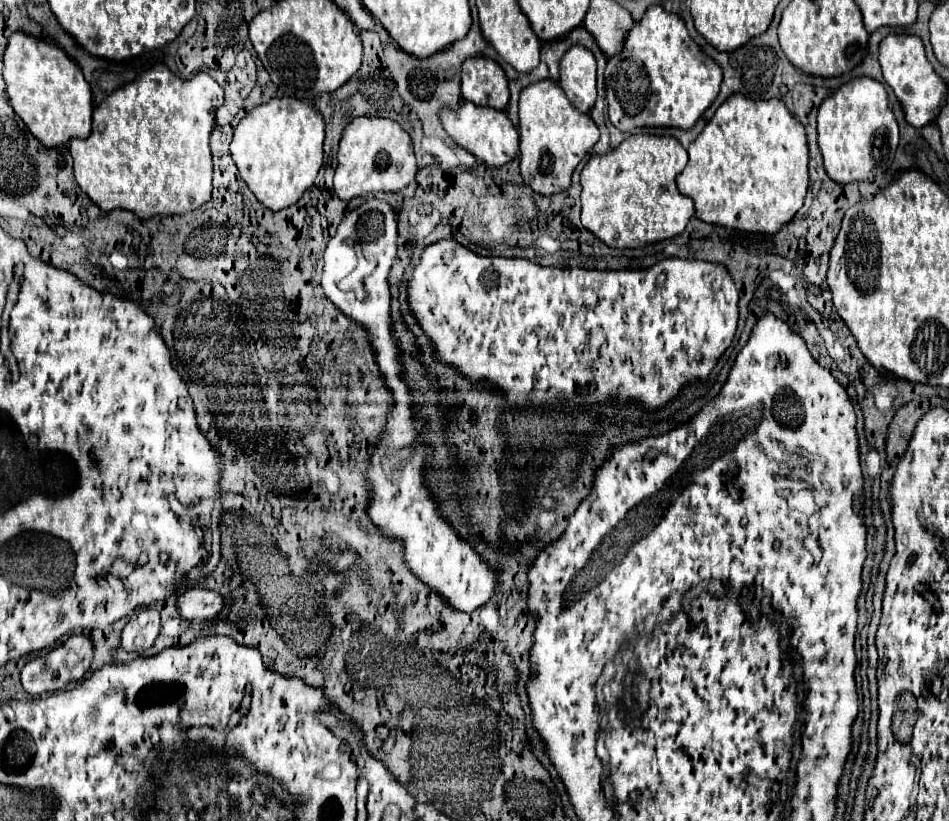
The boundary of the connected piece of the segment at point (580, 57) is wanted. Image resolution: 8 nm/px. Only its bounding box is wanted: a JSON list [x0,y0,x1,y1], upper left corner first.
[561,45,597,113]

